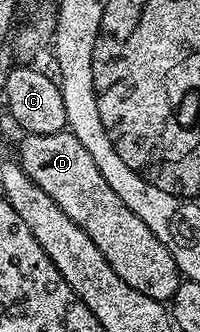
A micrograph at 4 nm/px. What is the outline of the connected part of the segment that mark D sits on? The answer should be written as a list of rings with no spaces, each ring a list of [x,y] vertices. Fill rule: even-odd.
[[[66,129],[46,135],[26,134],[24,138],[19,162],[25,173],[95,241],[96,248],[107,257],[115,273],[144,296],[160,301],[172,300],[183,278],[175,265],[175,257],[171,257],[167,245],[143,225],[139,216],[123,205],[119,193],[107,185],[107,177],[99,173],[95,157],[87,153],[79,137]]]

